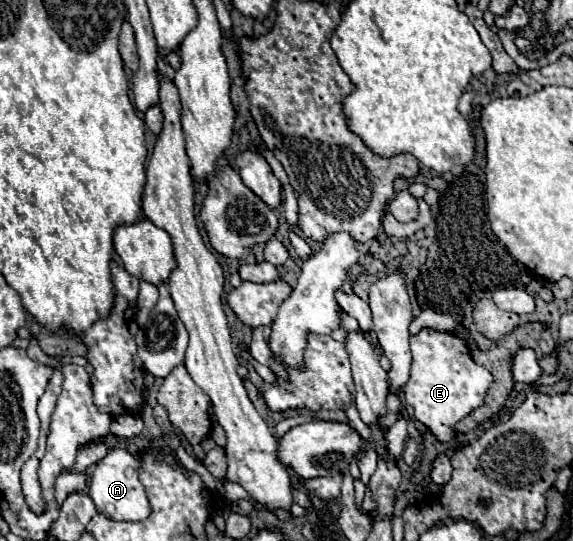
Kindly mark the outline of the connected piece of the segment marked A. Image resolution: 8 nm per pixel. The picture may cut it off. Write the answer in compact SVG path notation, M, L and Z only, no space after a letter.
M112 449L102 461L96 463L96 469L90 479L88 495L92 497L100 513L104 513L114 521L142 521L152 513L138 471L140 471L140 457L124 449Z

